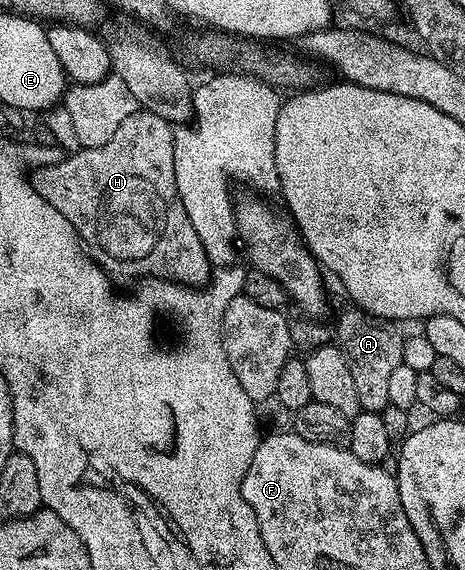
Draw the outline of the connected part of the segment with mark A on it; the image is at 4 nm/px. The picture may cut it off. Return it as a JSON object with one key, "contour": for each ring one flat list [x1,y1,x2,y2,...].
{"contour":[[347,308,338,316,336,345,341,349,352,371,356,384,360,409,381,413,389,405,389,381,397,366,403,363,402,348,405,339,394,321,383,320,379,316,369,315,362,309]]}

